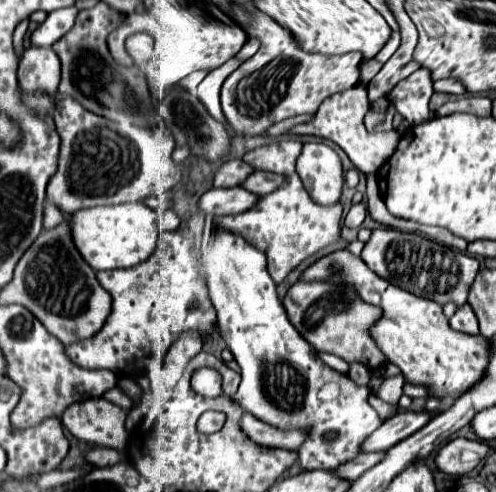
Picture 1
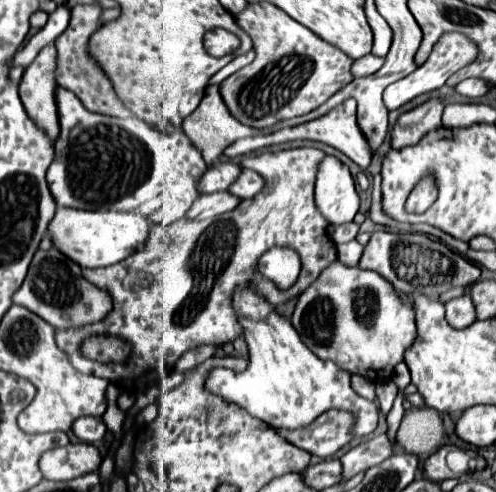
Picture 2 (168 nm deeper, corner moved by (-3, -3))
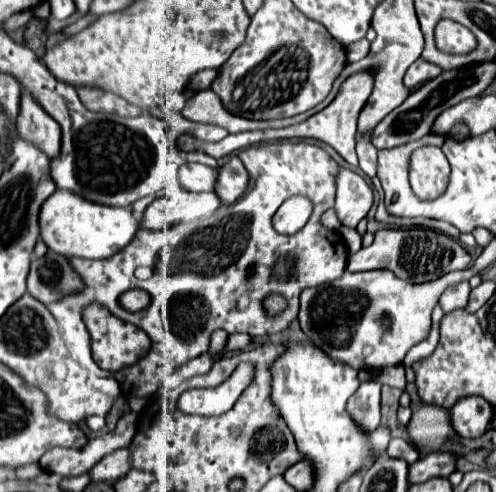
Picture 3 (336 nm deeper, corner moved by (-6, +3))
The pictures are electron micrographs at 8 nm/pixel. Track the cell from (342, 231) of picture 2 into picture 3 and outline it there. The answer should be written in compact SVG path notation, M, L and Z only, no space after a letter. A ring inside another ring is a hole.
M346 226L340 228L340 234L342 234L342 238L344 238L346 246L348 246L348 252L350 254L356 254L360 250L360 246L362 246L362 236L356 230L346 228Z

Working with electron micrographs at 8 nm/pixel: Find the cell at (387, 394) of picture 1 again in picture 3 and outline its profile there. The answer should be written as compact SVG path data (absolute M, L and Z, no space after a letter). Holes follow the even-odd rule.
M392 440L390 446L388 446L388 456L404 458L408 464L412 464L412 462L416 462L420 458L420 452L408 440Z

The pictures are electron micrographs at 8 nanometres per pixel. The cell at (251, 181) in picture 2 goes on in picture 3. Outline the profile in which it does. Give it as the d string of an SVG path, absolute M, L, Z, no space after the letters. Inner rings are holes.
M232 156L220 168L220 178L216 180L214 192L218 194L222 204L234 204L240 198L240 194L244 194L246 186L248 186L248 172L240 162L240 158Z

